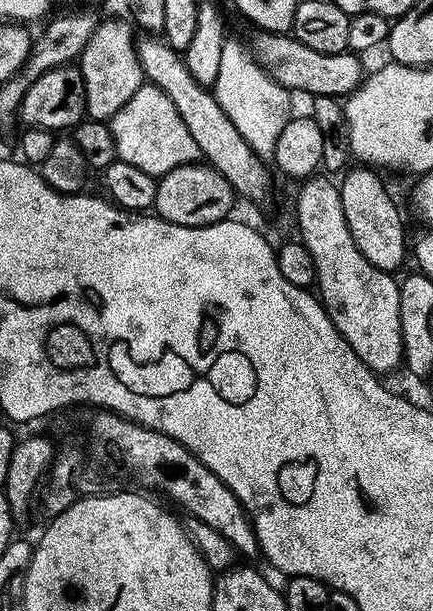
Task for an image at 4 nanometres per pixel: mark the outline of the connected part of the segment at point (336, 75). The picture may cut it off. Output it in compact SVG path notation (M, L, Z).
M258 30L257 36L251 42L254 59L261 64L279 86L290 93L302 91L308 97L319 95L335 95L348 97L361 86L361 63L356 54L344 51L343 53L319 53L303 45L303 41L293 38L289 33L274 33Z

